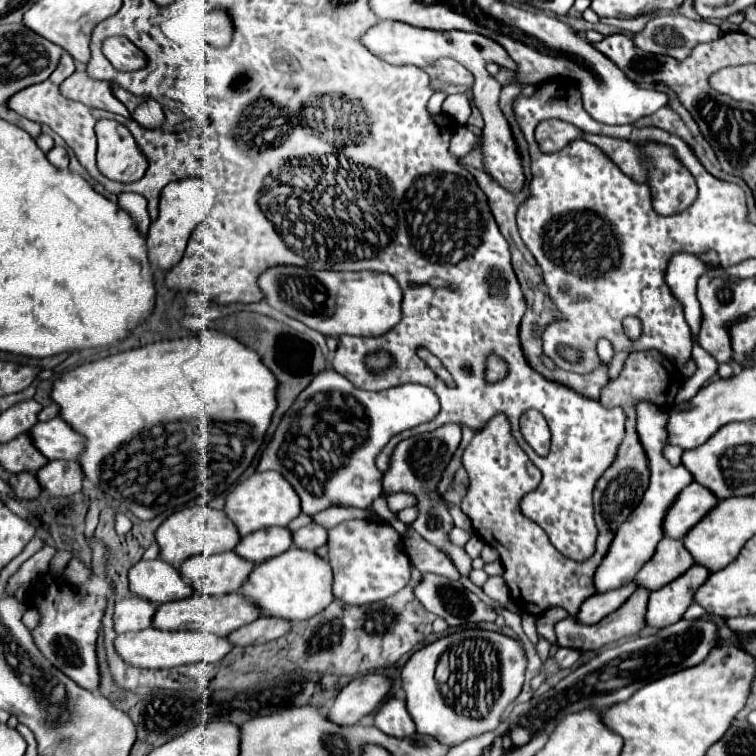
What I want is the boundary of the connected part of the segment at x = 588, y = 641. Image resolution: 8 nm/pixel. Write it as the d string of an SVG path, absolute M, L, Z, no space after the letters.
M637 588L631 598L613 614L605 616L601 622L597 624L579 624L579 620L575 620L573 616L567 616L565 620L555 624L555 632L557 632L557 642L559 646L567 646L573 650L599 650L601 646L607 646L609 642L617 642L621 638L629 638L639 634L639 630L643 630L647 626L645 622L645 612L647 612L647 600L649 600L649 590L647 588Z

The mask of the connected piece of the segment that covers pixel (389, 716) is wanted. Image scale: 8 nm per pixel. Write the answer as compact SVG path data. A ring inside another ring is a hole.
M389 698L379 708L379 712L375 714L375 726L395 738L407 738L417 732L415 724L405 708L405 702L397 700L397 698Z

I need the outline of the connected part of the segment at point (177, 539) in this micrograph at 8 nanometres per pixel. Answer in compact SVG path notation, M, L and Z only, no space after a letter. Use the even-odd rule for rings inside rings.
M189 506L171 514L157 528L155 536L161 548L161 558L175 566L195 554L221 554L221 552L233 550L241 540L239 532L235 530L235 524L231 522L231 518L227 518L227 512L215 510L211 506Z

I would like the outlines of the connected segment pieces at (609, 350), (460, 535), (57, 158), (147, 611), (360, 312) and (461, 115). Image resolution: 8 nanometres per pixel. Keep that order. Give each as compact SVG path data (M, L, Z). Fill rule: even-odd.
M599 338L599 342L597 342L597 354L599 354L599 358L603 360L603 362L611 362L611 358L613 358L613 346L611 346L611 342L607 342L605 338Z
M453 528L451 530L451 534L449 534L449 540L453 542L453 544L457 544L457 546L465 546L467 542L469 542L469 538L473 536L473 532L469 532L469 530L463 530L463 528Z
M53 146L53 148L47 152L47 160L49 160L55 168L59 168L59 170L67 170L69 160L67 160L65 148L61 148L61 146Z
M139 596L125 598L117 602L115 606L117 606L117 614L113 618L115 618L117 634L149 628L153 624L153 614L157 610L153 602L147 602L145 598L139 598Z
M275 266L269 268L259 278L259 286L265 294L265 300L279 312L307 324L309 328L325 334L325 336L381 336L401 322L401 288L393 276L381 272L333 272L333 270L305 270L295 266Z
M465 94L447 96L447 100L443 102L443 112L451 114L459 124L467 124L467 118L471 114L471 102Z

